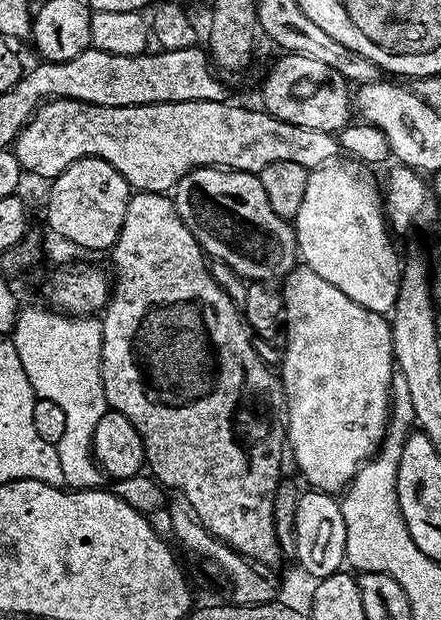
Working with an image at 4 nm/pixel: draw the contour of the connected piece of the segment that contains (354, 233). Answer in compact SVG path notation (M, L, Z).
M335 160L324 166L315 166L307 173L304 200L300 200L300 212L292 219L294 237L298 239L298 253L305 266L312 268L316 276L324 276L328 284L336 284L336 288L340 288L348 300L356 300L356 304L364 308L374 306L372 312L386 316L396 304L398 281L402 275L400 254L398 258L390 243L392 234L388 229L379 183L377 186L357 161L342 161Z

